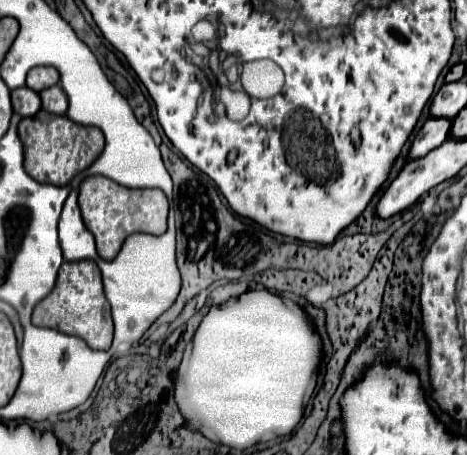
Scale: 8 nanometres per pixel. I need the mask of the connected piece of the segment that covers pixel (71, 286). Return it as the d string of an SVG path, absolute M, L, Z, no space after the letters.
M65 261L61 265L53 291L33 311L33 325L51 327L67 335L77 335L93 349L111 347L113 341L111 309L105 299L101 271L95 265L95 261L73 261L73 263Z

